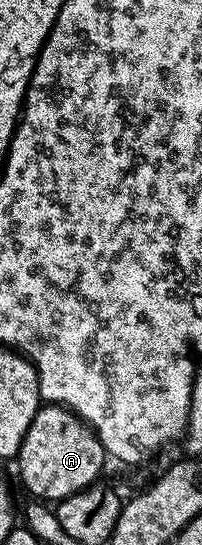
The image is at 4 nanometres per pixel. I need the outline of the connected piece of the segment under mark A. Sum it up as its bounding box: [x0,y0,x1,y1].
[16,403,108,502]

